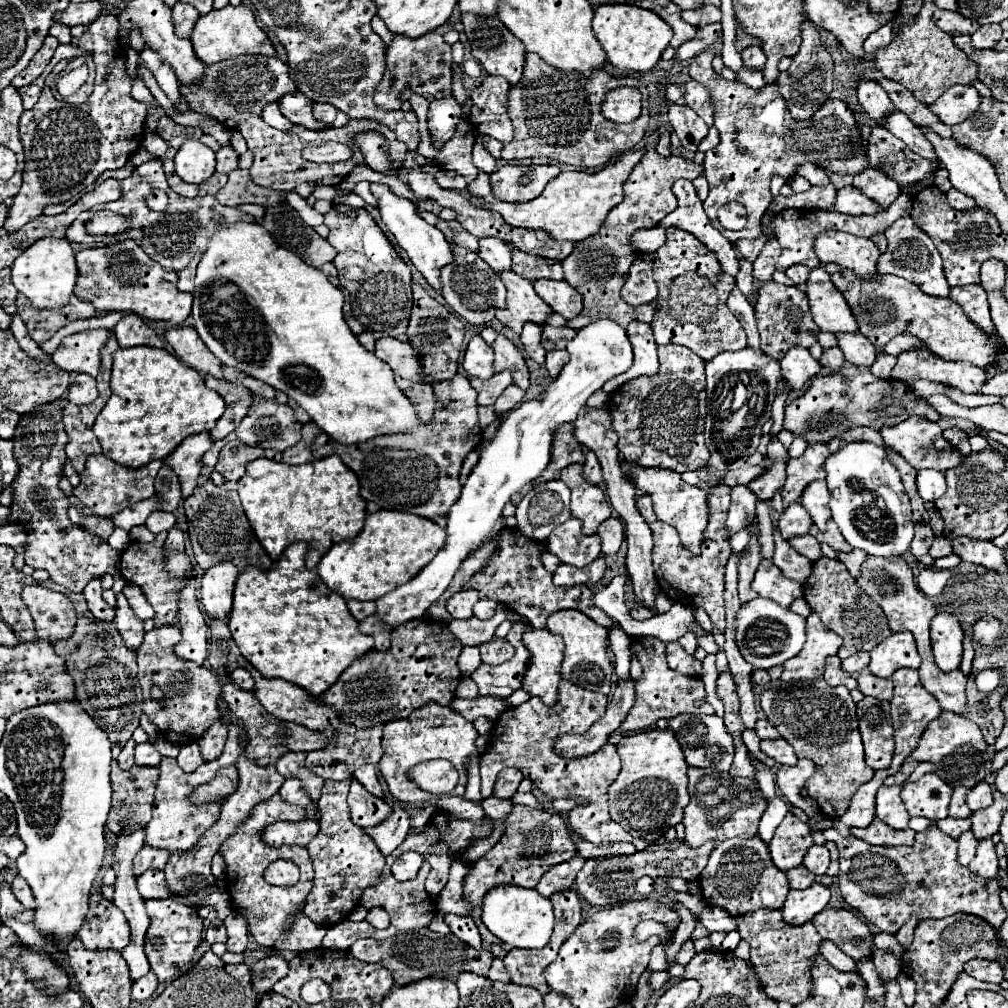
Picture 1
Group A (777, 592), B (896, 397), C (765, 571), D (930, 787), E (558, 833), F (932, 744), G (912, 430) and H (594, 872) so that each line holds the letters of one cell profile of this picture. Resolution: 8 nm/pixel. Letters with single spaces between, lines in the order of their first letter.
A C
B
D
E
F
G
H

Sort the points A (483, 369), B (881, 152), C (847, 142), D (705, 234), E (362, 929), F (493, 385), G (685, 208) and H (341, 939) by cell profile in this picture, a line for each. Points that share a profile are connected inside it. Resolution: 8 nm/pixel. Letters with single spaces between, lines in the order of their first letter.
A
B
C
D G
E H
F

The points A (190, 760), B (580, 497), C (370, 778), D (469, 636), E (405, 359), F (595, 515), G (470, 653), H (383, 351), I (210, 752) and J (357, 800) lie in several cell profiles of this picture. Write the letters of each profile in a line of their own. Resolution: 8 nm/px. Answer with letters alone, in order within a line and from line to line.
A
B F
C
D
E H
G
I
J

